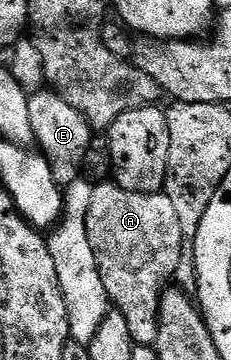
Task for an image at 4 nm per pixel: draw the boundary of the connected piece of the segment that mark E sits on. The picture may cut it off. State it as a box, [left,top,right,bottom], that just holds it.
[28,90,92,186]

